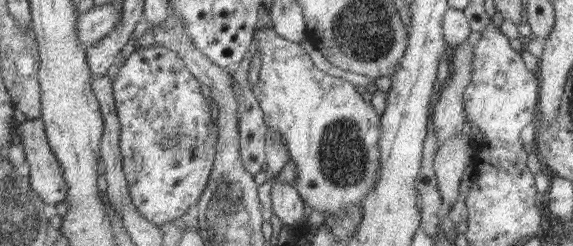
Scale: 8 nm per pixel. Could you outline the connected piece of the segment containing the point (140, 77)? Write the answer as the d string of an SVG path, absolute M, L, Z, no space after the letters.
M158 43L134 51L113 79L113 95L118 95L117 115L122 115L122 123L126 123L126 131L122 131L122 151L126 151L126 175L130 175L129 193L133 205L137 207L144 218L150 220L154 225L161 225L161 223L169 222L172 219L181 218L182 215L186 215L190 207L197 206L199 203L198 197L204 194L206 181L209 181L210 171L213 171L217 155L217 142L220 139L218 139L218 131L216 131L216 125L214 125L214 119L212 119L210 105L208 105L206 97L200 93L200 82L201 80L193 75L193 72L187 68L185 61L181 59L177 52Z

